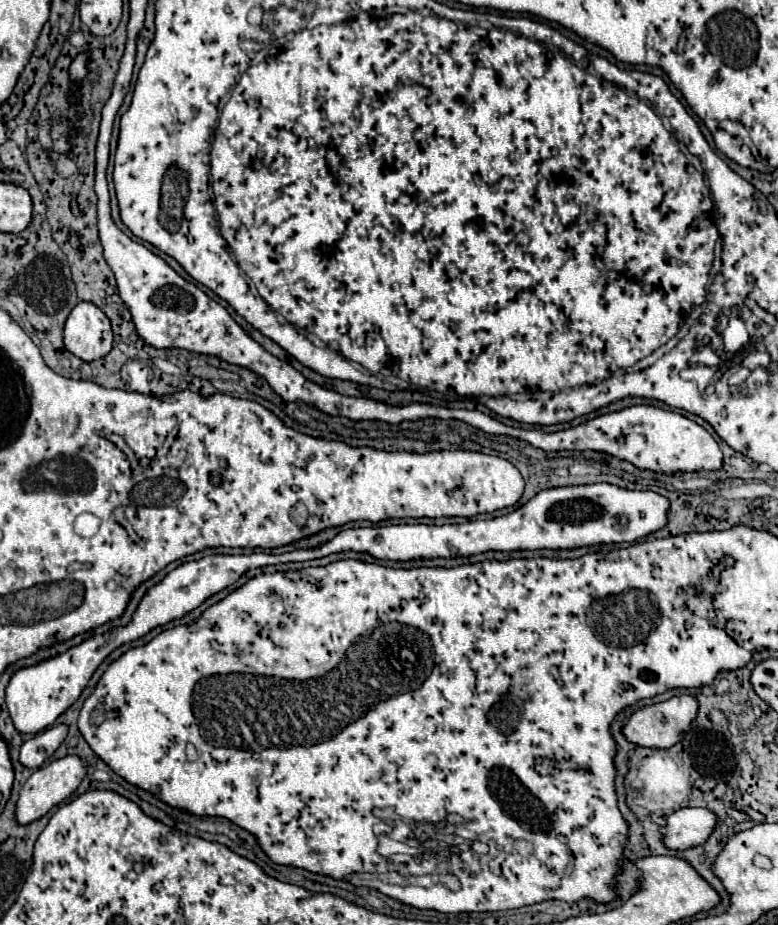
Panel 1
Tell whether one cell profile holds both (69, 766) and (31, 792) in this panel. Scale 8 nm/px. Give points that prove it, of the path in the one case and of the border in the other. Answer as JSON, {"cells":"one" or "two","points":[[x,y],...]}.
{"cells":"one","points":[[52,783]]}

